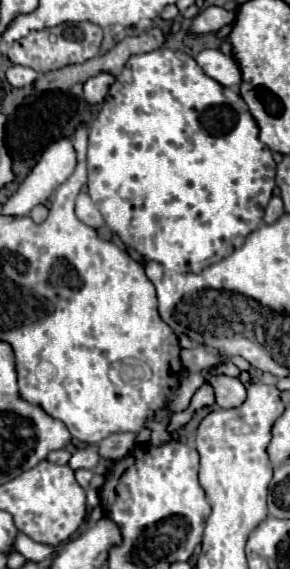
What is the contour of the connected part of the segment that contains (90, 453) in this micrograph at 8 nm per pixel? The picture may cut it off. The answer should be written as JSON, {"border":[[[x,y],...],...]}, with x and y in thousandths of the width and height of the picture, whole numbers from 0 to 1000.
{"border":[[[297,782],[297,786],[276,786],[262,789],[262,796],[241,803],[241,821],[262,828],[262,824],[303,824],[317,828],[338,814],[338,786],[331,782]]]}

